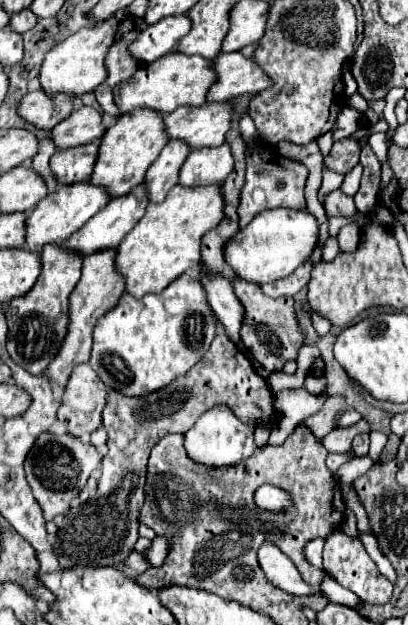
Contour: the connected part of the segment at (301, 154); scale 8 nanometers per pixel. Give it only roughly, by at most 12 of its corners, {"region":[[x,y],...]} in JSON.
{"region":[[317,141],[295,145],[277,143],[287,159],[309,169],[305,186],[306,209],[320,227],[327,215],[318,200],[323,157]]}

